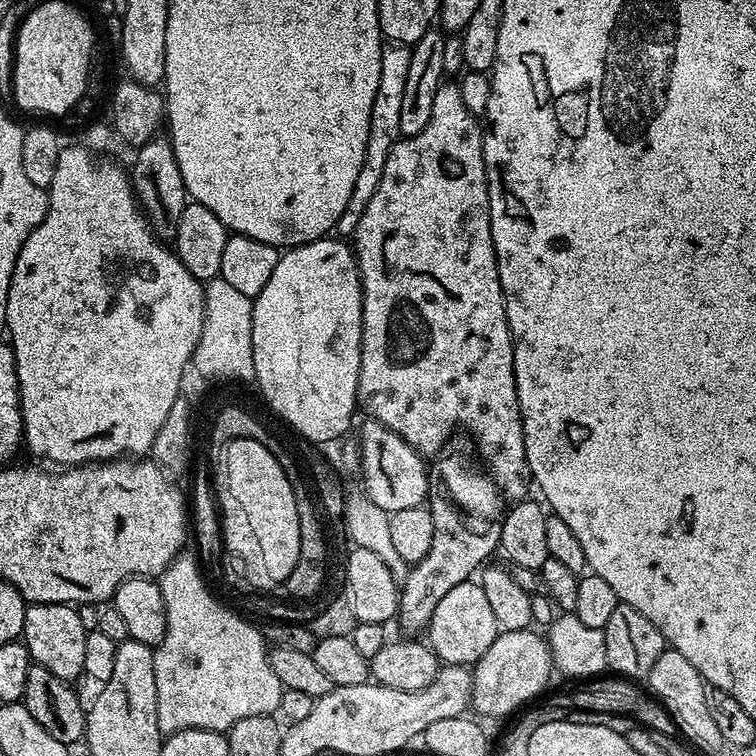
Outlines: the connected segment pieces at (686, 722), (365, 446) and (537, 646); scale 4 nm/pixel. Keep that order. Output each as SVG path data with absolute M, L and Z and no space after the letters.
M665 647L662 654L658 654L658 662L650 666L650 674L646 677L646 688L651 695L659 700L661 706L668 711L670 718L674 718L676 731L685 736L696 748L704 752L716 752L722 748L724 739L718 734L718 726L710 719L710 710L706 706L706 690L709 685L704 675L694 666L690 666L687 658L682 658L678 650Z
M365 419L360 428L358 451L360 463L358 472L364 475L363 491L374 502L382 506L389 514L398 510L410 510L421 507L428 499L428 469L425 457L410 447L403 438L394 434L377 420Z
M523 628L522 630L501 631L490 642L490 650L482 654L482 658L476 661L471 669L472 674L472 703L471 711L477 717L480 716L508 716L515 708L520 708L523 704L528 704L544 687L548 684L548 679L554 676L552 667L552 656L548 652L548 642L539 631L532 628Z

